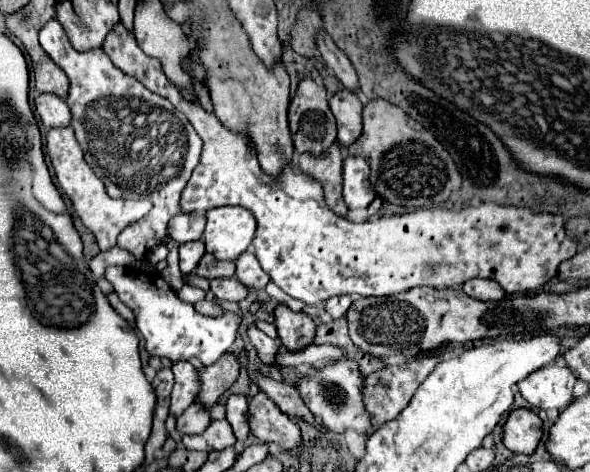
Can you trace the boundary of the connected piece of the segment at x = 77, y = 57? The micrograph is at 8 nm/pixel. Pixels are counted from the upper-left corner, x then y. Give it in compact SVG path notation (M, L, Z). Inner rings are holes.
M51 19L39 29L39 43L71 81L67 97L73 115L71 127L83 149L85 161L105 183L107 195L129 197L143 195L143 189L155 189L147 195L153 203L151 213L125 227L117 239L121 249L141 261L151 247L165 241L167 223L179 213L181 191L199 163L203 143L181 111L177 111L167 99L145 89L137 79L121 73L103 49L91 49L85 53L75 51L57 19ZM139 139L141 145L135 145ZM153 147L155 155L149 155Z

